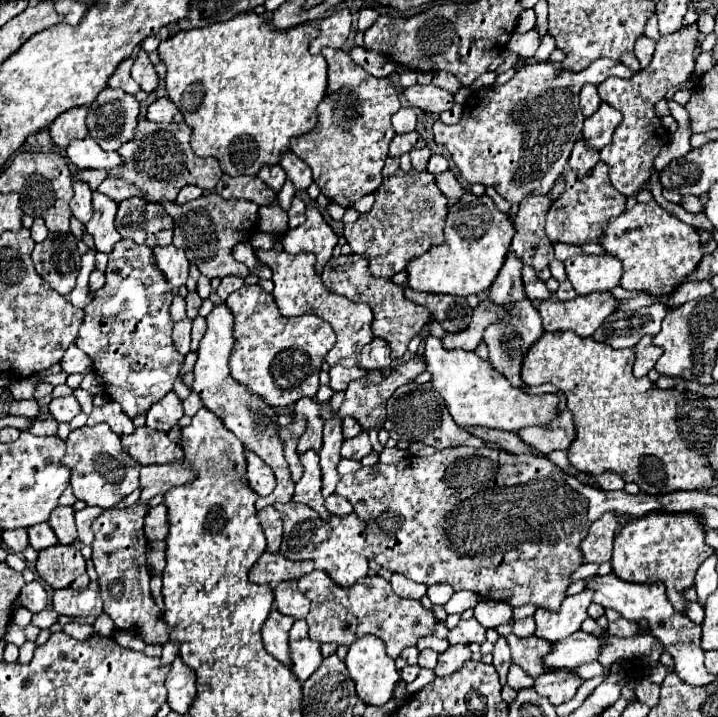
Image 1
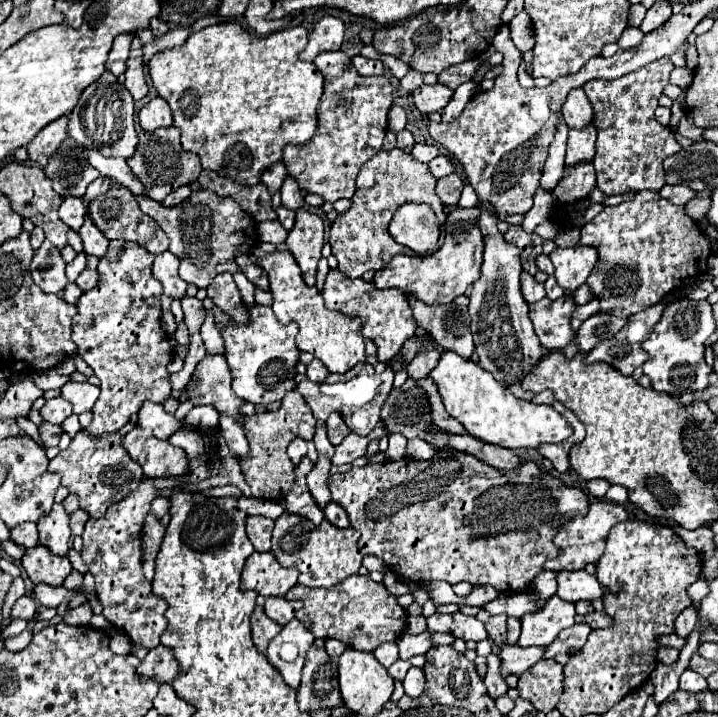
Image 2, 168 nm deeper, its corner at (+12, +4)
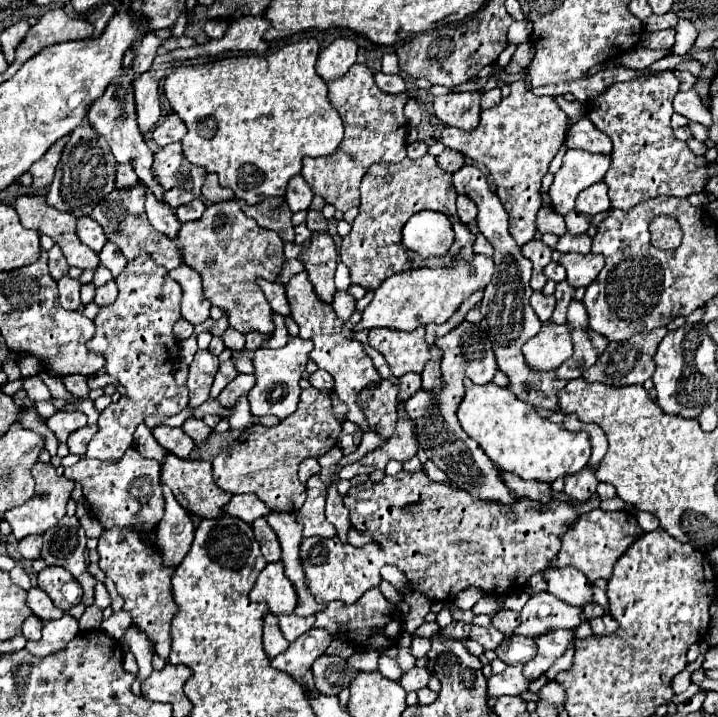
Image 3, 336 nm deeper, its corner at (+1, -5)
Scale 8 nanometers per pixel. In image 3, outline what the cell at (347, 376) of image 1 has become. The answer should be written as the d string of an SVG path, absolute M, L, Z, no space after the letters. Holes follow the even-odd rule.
M317 370L315 374L311 374L309 382L313 384L313 388L319 388L319 390L331 390L333 388L333 378L325 370Z

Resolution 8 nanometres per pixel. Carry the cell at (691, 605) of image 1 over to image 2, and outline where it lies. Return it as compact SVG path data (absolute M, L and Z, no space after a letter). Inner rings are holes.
M688 607L688 609L676 619L676 635L688 637L688 633L692 633L694 627L696 627L696 611L694 611L694 607Z

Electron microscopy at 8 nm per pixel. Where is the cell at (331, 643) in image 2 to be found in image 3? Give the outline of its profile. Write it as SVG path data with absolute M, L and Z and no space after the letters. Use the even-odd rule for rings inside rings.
M361 650L347 658L347 666L351 666L353 670L371 672L371 670L377 670L377 658L379 658L377 650Z

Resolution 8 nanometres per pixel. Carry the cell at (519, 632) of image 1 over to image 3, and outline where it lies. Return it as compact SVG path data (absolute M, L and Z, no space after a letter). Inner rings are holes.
M509 636L505 638L499 648L495 650L495 654L507 662L509 666L515 666L515 664L525 664L529 662L533 656L535 656L535 642L533 638L527 638L527 636Z

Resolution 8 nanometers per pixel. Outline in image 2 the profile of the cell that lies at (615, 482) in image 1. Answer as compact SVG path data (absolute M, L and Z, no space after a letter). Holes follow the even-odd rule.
M592 479L592 481L588 481L588 493L590 495L594 495L594 497L598 497L598 499L602 499L604 495L606 495L606 491L608 491L608 487L610 487L610 483L608 481L602 481L602 479Z

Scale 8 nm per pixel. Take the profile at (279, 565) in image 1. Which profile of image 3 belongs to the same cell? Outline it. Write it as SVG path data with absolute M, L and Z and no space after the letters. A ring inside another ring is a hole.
M271 562L261 570L253 590L249 592L249 600L267 602L269 610L277 616L295 612L297 590L293 588L291 580L285 576L281 562Z

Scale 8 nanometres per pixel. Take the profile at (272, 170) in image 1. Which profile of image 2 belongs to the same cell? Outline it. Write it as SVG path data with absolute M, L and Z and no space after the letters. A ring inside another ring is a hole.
M280 161L280 163L276 163L276 165L272 165L270 169L264 171L262 183L268 187L270 193L276 193L276 191L280 191L286 175L288 175L288 173L286 173L286 167L284 167L284 163Z

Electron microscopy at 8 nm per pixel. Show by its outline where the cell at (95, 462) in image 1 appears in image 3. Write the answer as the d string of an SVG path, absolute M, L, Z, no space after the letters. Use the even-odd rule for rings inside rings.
M133 446L119 462L103 462L83 456L75 466L65 468L63 476L81 484L91 514L103 524L105 530L113 526L141 526L143 532L149 532L163 516L165 500L159 484L159 462L143 458Z

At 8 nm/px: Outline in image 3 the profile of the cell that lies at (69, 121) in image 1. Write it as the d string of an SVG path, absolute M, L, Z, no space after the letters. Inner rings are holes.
M69 136L67 138L59 138L59 142L55 142L55 146L51 146L51 150L47 150L47 154L35 162L31 166L31 174L33 174L33 186L35 188L45 188L51 184L51 178L55 174L55 168L59 164L59 158L61 158L61 152L65 148L65 144L69 142Z

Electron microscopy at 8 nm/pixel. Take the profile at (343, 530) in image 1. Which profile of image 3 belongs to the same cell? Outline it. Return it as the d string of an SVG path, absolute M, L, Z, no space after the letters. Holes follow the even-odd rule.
M337 536L333 538L303 538L301 542L301 568L305 574L305 584L319 604L331 600L341 600L345 604L357 602L369 588L379 586L381 566L385 564L383 550L379 544L371 542L361 548L343 544Z

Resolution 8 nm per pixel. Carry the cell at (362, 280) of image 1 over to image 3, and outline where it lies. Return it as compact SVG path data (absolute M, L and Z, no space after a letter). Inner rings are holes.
M419 326L413 332L401 332L391 328L369 330L369 344L381 352L393 372L393 376L403 376L407 372L421 372L429 358L429 348L423 340L425 328Z

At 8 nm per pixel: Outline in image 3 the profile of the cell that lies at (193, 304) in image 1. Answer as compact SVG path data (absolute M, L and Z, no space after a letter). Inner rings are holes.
M199 350L195 354L195 360L189 366L189 378L187 378L187 388L191 396L189 408L201 406L209 398L209 390L217 374L217 368L219 368L217 356L209 354L207 350Z

